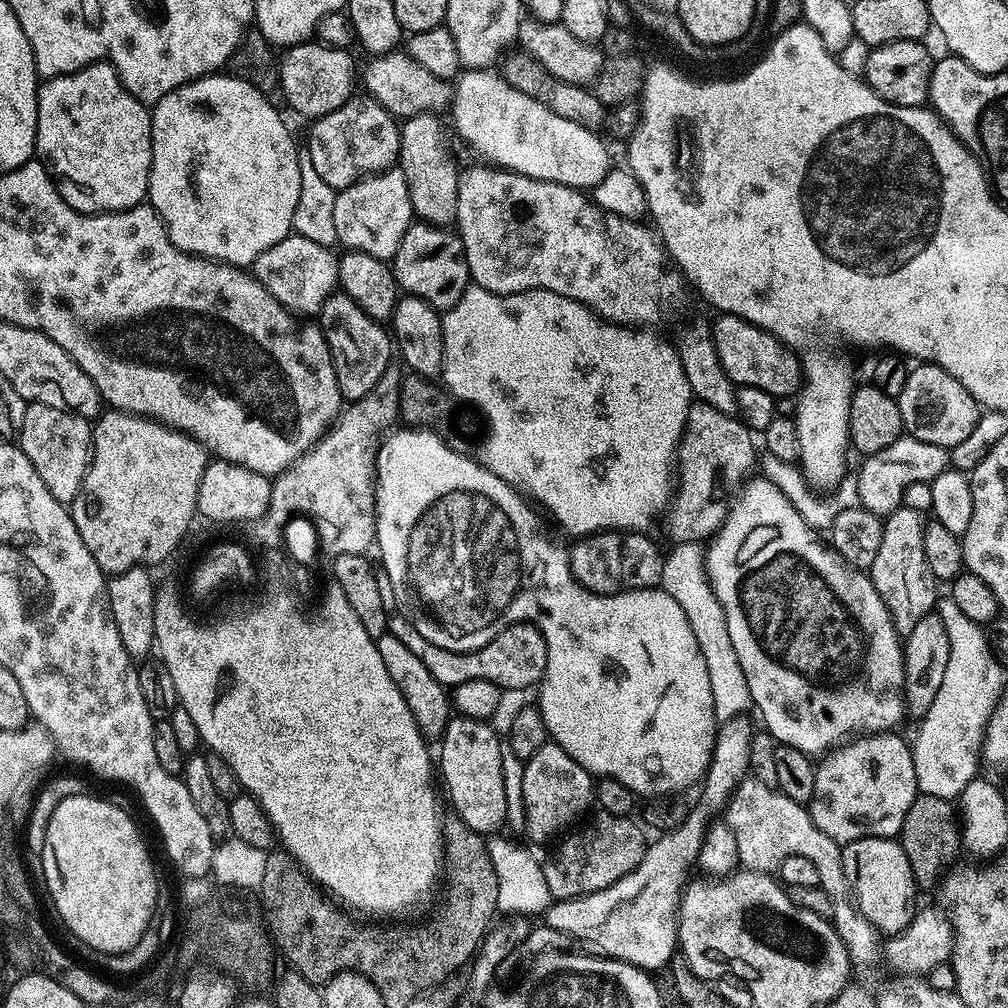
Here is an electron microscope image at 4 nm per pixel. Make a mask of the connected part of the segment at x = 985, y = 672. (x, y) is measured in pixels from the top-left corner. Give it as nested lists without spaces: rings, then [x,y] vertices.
[[[941,595],[934,610],[944,619],[946,634],[950,638],[950,662],[946,662],[942,686],[938,686],[938,695],[934,702],[930,702],[930,710],[919,721],[916,741],[913,739],[910,747],[917,789],[926,796],[955,801],[969,782],[977,779],[976,760],[978,764],[984,743],[984,727],[996,709],[1000,693],[1005,691],[1006,670],[992,653],[985,629],[970,622],[970,618],[954,606],[951,595]]]

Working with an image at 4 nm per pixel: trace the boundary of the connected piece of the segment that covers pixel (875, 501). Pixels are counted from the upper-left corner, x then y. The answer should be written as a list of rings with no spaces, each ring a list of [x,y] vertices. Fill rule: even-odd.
[[[905,434],[898,438],[898,442],[894,442],[894,446],[886,446],[886,450],[878,450],[873,456],[864,456],[862,462],[864,465],[856,476],[859,507],[884,518],[903,505],[906,486],[914,486],[914,482],[931,482],[938,474],[949,471],[950,452],[942,446],[915,440]]]

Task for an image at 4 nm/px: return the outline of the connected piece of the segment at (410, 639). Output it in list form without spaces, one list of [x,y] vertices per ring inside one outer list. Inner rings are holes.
[[[521,622],[502,630],[498,638],[494,638],[484,648],[479,648],[477,652],[447,652],[445,648],[434,646],[422,638],[411,626],[404,626],[399,629],[398,635],[422,662],[426,662],[426,667],[430,669],[430,674],[438,678],[445,686],[455,686],[462,682],[471,680],[485,680],[494,682],[500,689],[508,688],[528,688],[539,685],[544,679],[546,662],[548,661],[548,647],[544,641],[544,635],[534,624]]]

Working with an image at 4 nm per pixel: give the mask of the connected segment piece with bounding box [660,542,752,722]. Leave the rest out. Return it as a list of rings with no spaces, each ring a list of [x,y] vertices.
[[[700,542],[694,544],[676,544],[673,549],[674,550],[672,553],[669,551],[664,557],[660,584],[662,585],[664,592],[666,594],[670,594],[670,598],[674,598],[674,602],[678,602],[678,606],[682,608],[682,614],[686,616],[686,622],[690,622],[690,630],[694,630],[694,639],[698,642],[698,650],[702,650],[702,659],[706,664],[706,674],[709,675],[710,694],[713,698],[713,714],[716,716],[717,721],[720,722],[733,720],[736,716],[743,716],[749,711],[747,708],[750,708],[750,705],[752,704],[752,695],[750,694],[750,686],[746,686],[746,674],[742,674],[742,666],[738,662],[738,654],[734,654],[734,646],[730,642],[730,630],[726,627],[726,614],[722,610],[722,602],[718,602],[716,591],[712,589],[712,583],[708,580],[708,566],[706,563],[705,545]]]

